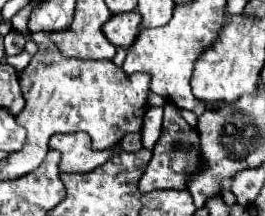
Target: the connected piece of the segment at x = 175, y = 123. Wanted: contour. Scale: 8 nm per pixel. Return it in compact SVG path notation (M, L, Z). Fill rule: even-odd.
M167 102L163 108L165 108L163 132L153 148L153 158L147 164L147 168L139 180L141 194L147 194L147 192L159 190L159 188L183 190L183 188L187 188L187 174L191 174L191 170L195 170L195 166L199 166L199 162L197 162L199 160L199 146L197 146L195 128L189 128L189 124L181 118L179 108L175 104Z

